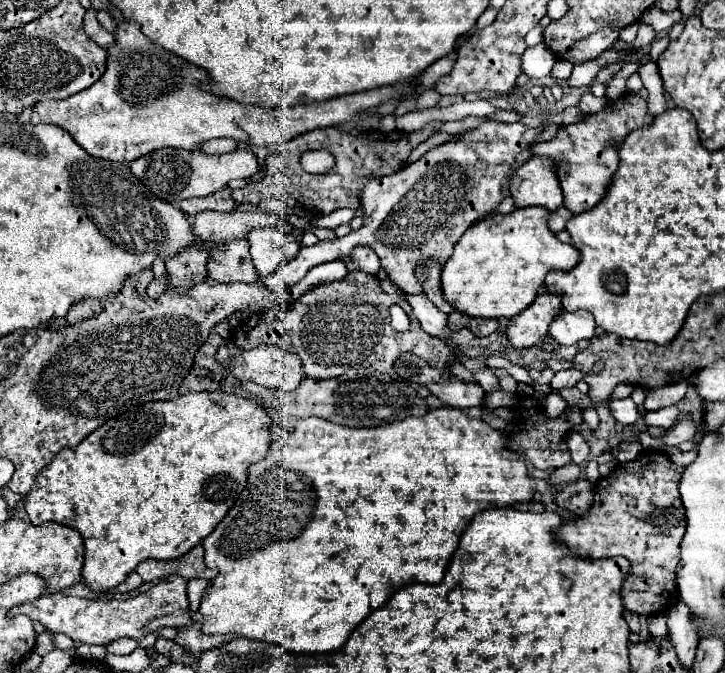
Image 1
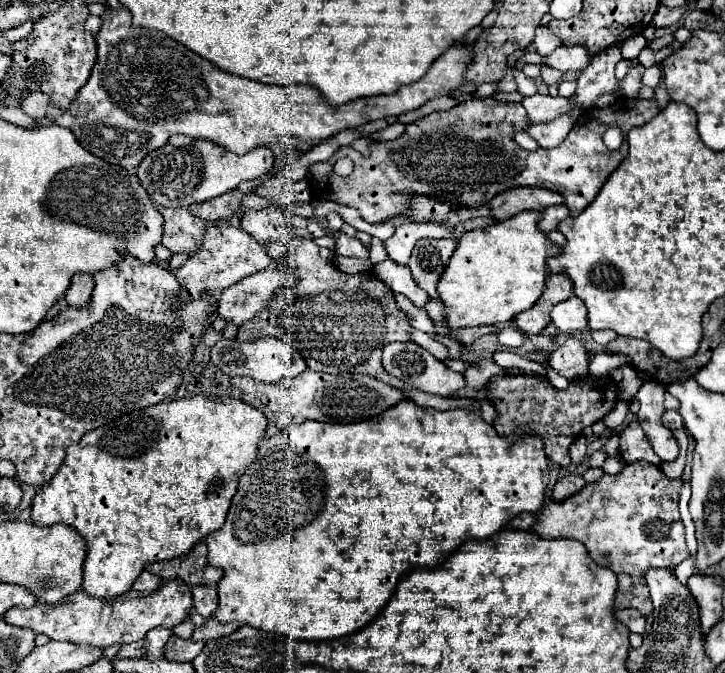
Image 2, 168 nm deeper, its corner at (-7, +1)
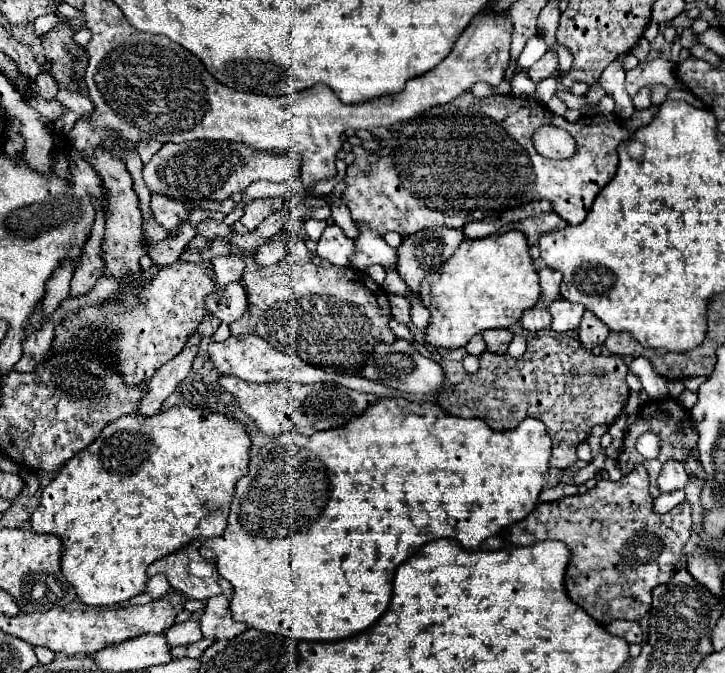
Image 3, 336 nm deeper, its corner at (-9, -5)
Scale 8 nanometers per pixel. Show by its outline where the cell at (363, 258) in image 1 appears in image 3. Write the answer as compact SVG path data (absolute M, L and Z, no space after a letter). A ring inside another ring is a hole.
M335 224L327 226L317 242L317 254L335 266L349 266L355 250L357 250L355 240L345 238L343 230Z

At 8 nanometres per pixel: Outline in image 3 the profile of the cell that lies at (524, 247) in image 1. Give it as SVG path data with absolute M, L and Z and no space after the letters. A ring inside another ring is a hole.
M509 230L489 238L463 240L443 270L423 280L419 294L431 312L425 342L435 348L461 348L487 328L509 328L519 322L523 312L541 298L541 286L527 238L519 230Z

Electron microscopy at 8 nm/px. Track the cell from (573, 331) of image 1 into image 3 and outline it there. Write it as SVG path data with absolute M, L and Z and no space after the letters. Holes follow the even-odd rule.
M559 300L549 306L549 312L553 318L551 328L557 332L567 332L567 330L579 328L579 320L581 320L585 308L581 304L573 304L569 300Z

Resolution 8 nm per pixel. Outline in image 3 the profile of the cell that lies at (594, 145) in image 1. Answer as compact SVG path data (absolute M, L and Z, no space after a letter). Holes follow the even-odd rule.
M467 92L467 94L459 96L455 102L449 102L447 106L437 106L437 108L433 108L423 120L407 124L407 126L399 132L399 146L397 146L389 156L381 156L381 158L379 158L377 162L373 162L373 164L369 162L369 154L365 154L365 148L357 146L353 152L355 152L355 156L357 156L355 164L359 166L359 172L357 172L357 176L353 176L353 178L345 178L347 186L345 186L343 194L341 194L341 202L349 208L351 218L353 218L355 222L361 222L363 228L367 226L369 230L377 232L379 236L385 236L385 232L389 232L389 230L395 230L395 232L399 232L401 236L413 234L413 232L417 232L419 228L459 228L459 230L461 230L465 224L469 224L469 222L473 222L473 220L479 220L479 218L485 218L485 216L495 216L495 214L505 212L505 210L509 210L509 208L517 208L517 206L521 206L521 204L527 204L527 202L533 202L533 200L543 200L543 198L553 204L553 210L555 210L563 220L567 220L569 224L581 224L581 220L585 220L585 216L587 216L587 212L589 212L593 200L595 200L595 196L597 196L597 194L601 192L601 188L607 186L609 180L615 176L617 164L619 164L617 146L619 146L623 140L631 138L631 132L625 128L625 124L623 124L617 116L615 116L613 120L603 118L603 120L599 120L599 124L593 122L593 120L587 120L587 118L581 118L581 120L577 120L577 122L569 122L569 124L573 124L573 136L577 138L577 154L571 156L571 158L567 158L567 160L549 160L549 158L539 156L537 150L533 148L531 132L533 132L533 128L537 128L537 122L539 122L537 116L541 118L541 122L557 122L557 120L555 120L557 116L551 114L543 104L539 104L539 102L533 100L533 98L515 98L515 96L501 96L501 94L497 94L497 96L491 96L491 98L481 98L481 100L479 100L479 98L473 98L473 96Z

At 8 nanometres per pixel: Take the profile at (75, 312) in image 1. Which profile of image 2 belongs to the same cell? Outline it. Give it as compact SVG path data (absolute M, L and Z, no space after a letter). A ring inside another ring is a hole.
M75 274L69 290L65 292L67 304L77 306L77 308L87 306L89 298L91 298L91 292L93 292L93 286L95 286L95 282L93 282L91 274Z

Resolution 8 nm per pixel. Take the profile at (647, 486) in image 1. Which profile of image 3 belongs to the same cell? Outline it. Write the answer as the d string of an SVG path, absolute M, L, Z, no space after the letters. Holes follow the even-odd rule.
M643 464L623 476L619 482L599 478L597 484L585 494L567 496L555 502L541 502L537 508L507 528L507 540L515 546L531 546L539 540L561 540L565 542L573 556L567 566L567 592L583 606L597 622L605 626L611 620L641 620L651 610L651 590L657 584L669 582L677 570L677 564L685 556L685 544L691 538L691 504L685 500L677 504L667 514L657 514L653 510L653 498L649 494L649 474Z

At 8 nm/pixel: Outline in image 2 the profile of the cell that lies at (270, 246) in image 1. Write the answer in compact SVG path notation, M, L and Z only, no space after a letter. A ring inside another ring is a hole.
M267 206L261 210L247 210L239 218L239 224L245 232L249 232L257 242L267 246L267 252L273 260L279 260L287 252L287 242L293 236L283 216L281 206Z

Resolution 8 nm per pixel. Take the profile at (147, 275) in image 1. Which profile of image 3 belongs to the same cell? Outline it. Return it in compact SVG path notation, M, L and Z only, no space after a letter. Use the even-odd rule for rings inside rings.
M187 219L181 223L177 236L167 237L157 244L149 245L147 247L148 255L156 264L168 266L179 260L184 248L195 235L196 231Z

